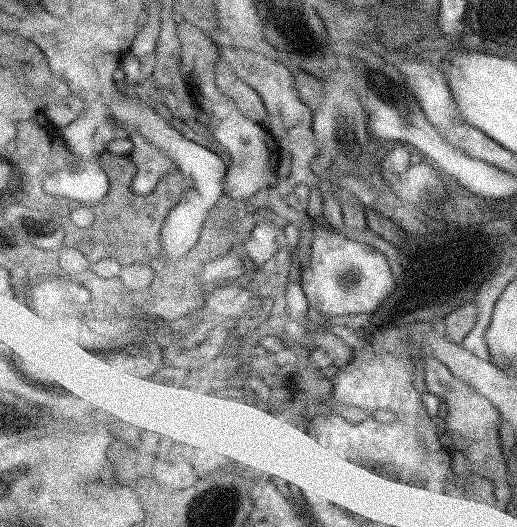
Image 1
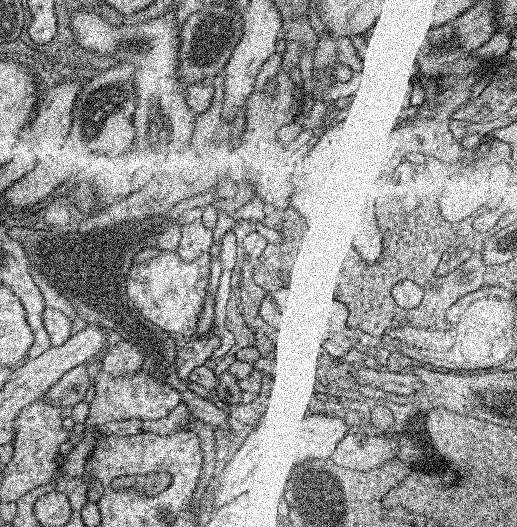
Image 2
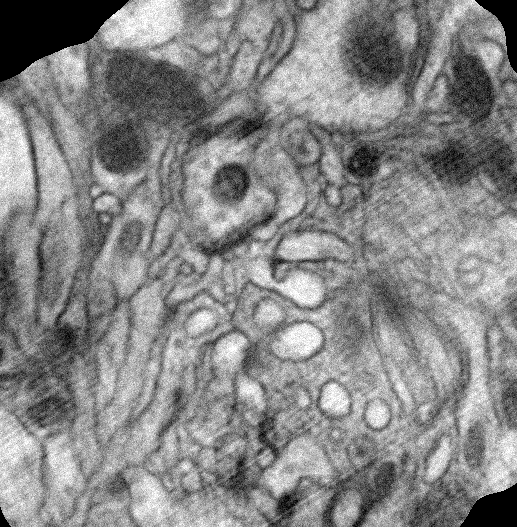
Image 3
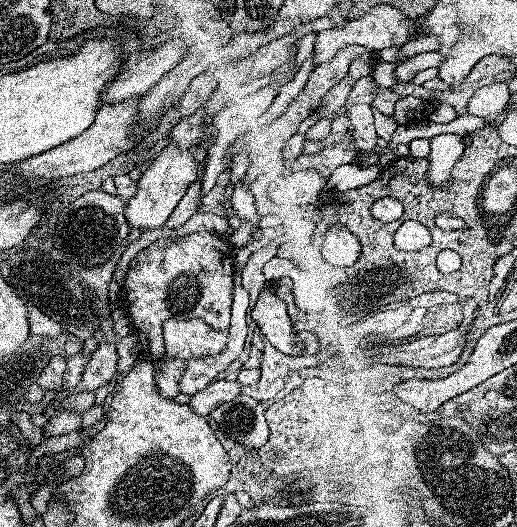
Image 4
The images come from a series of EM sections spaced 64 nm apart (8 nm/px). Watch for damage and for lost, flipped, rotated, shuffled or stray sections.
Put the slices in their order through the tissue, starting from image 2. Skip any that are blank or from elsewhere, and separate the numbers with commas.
2, 1, 3, 4

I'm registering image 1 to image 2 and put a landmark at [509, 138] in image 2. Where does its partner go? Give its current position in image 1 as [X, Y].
[20, 117]

